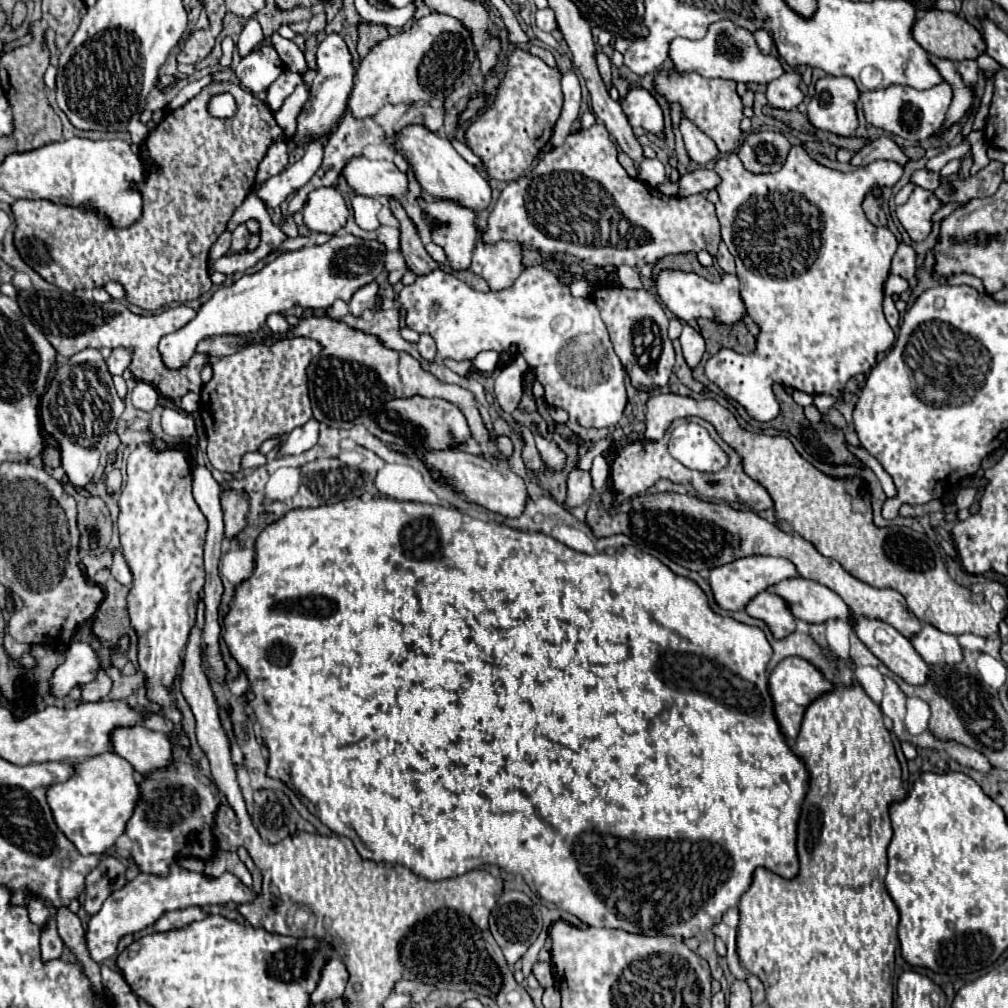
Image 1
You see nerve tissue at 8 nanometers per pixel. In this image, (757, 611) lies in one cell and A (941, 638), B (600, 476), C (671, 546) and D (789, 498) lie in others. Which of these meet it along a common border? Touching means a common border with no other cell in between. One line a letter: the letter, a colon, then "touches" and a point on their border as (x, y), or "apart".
A: apart
B: apart
C: apart
D: apart

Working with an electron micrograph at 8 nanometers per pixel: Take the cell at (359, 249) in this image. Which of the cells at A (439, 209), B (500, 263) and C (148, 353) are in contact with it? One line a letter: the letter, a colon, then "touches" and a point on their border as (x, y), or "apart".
A: apart
B: apart
C: touches (170, 333)

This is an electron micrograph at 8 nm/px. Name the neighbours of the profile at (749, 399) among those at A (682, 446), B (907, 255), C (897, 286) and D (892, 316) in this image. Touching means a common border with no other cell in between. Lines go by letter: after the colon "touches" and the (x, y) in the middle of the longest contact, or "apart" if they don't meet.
A: apart
B: touches (892, 257)
C: touches (884, 283)
D: touches (884, 315)

